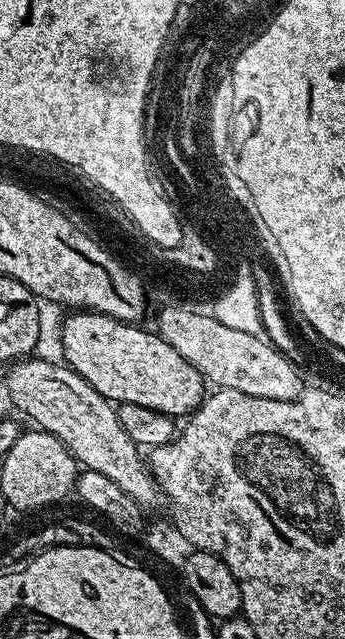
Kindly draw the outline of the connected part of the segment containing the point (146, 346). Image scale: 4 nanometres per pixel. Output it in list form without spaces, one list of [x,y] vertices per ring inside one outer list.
[[[74,310],[63,319],[62,340],[62,360],[73,372],[80,374],[80,378],[87,380],[105,400],[144,406],[148,410],[163,412],[165,416],[179,418],[193,413],[204,399],[204,381],[196,366],[180,358],[180,354],[176,354],[176,350],[172,350],[172,346],[168,346],[157,331],[145,332],[137,323],[126,323],[99,312]]]

